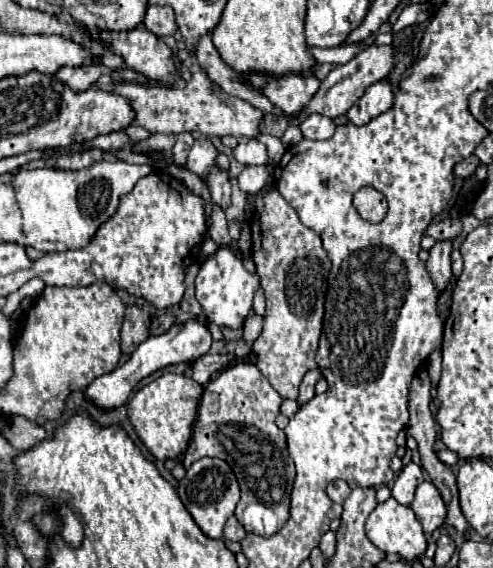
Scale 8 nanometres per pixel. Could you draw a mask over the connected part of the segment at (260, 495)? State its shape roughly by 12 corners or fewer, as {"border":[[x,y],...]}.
{"border":[[252,363],[204,387],[188,469],[232,465],[238,521],[256,501],[288,521],[296,469],[282,397]]}

